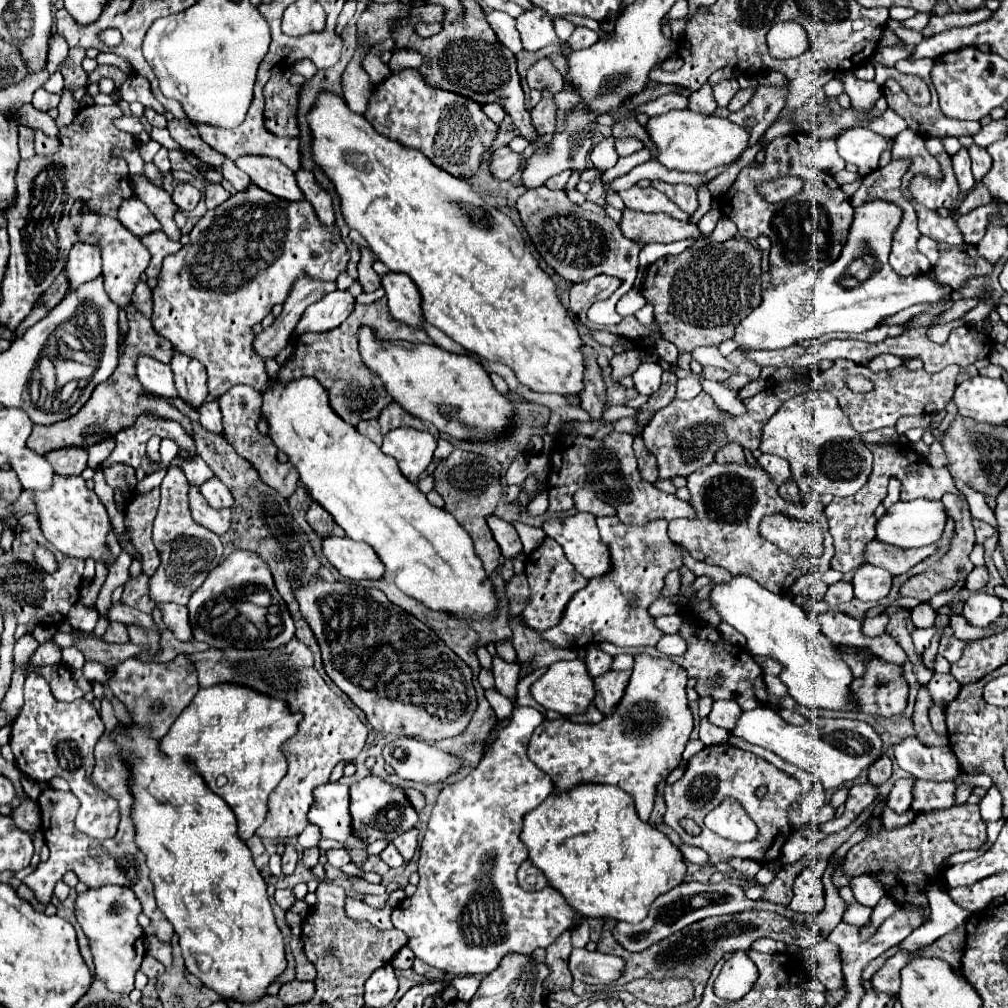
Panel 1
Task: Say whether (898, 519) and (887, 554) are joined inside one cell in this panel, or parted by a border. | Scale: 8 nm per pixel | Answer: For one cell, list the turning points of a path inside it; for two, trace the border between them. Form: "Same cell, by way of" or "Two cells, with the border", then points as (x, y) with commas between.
Two cells, with the border (875, 538), (879, 541), (882, 541), (883, 543), (888, 543), (889, 545), (900, 547), (901, 549), (926, 547), (927, 545), (935, 544)

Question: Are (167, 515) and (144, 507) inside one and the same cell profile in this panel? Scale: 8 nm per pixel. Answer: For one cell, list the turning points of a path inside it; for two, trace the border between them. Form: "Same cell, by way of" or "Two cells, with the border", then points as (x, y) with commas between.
Two cells, with the border (150, 578), (158, 569), (160, 563), (158, 549), (152, 540), (153, 523), (160, 505), (160, 488)

